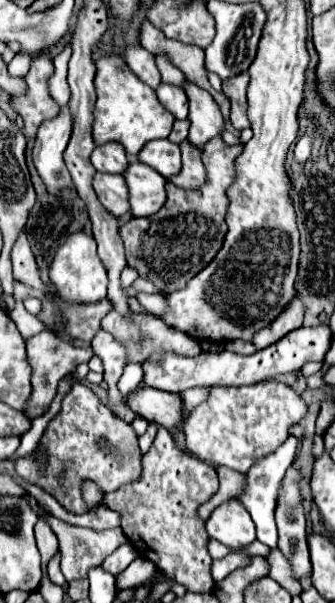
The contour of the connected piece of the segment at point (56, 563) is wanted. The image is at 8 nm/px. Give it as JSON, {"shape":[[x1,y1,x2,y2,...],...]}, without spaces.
{"shape":[[60,556,52,558,52,562,48,562,48,576,50,576,50,580,52,580,54,584,58,584,58,586,64,586,64,584,66,584,66,578,64,578,62,572,60,572]]}

